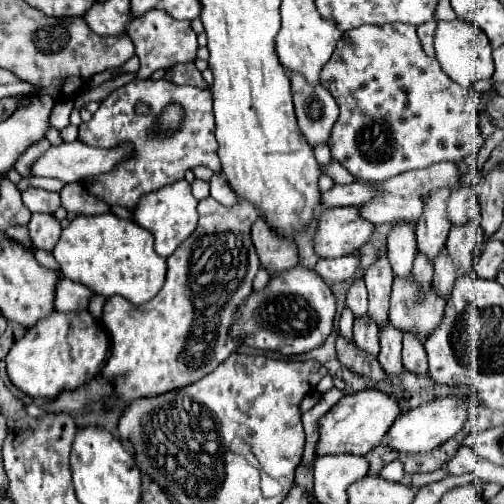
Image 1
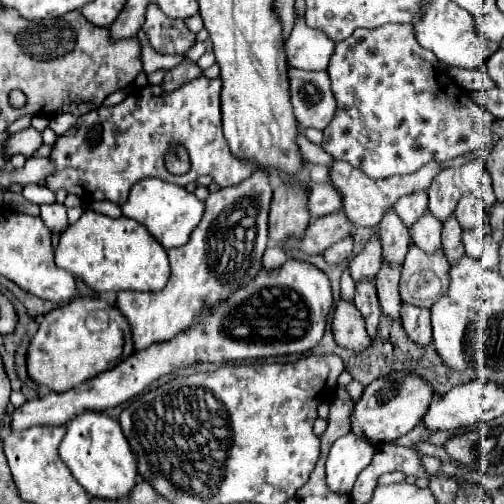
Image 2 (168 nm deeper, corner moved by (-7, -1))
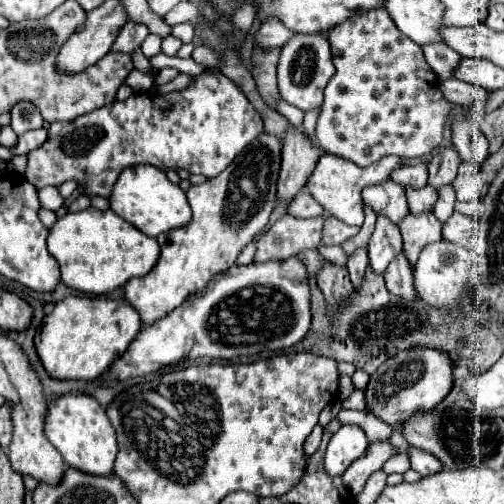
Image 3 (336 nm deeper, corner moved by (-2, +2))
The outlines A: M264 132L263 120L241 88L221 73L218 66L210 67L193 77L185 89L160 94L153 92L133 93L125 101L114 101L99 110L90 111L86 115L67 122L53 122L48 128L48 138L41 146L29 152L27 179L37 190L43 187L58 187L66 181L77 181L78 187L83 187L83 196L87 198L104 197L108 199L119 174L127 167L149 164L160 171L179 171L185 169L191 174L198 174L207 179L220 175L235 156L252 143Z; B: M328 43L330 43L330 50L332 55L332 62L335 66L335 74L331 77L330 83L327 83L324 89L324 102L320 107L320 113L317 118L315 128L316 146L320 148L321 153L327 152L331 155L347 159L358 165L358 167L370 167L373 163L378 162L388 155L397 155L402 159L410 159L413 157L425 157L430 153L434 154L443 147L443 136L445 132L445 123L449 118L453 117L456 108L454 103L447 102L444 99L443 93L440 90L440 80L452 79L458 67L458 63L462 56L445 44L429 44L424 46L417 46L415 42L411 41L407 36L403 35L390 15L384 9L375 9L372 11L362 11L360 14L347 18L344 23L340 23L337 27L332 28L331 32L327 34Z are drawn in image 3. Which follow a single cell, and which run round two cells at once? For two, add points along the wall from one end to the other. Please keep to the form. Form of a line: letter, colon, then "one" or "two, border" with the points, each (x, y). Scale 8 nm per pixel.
A: one
B: two, border (422, 48), (427, 64), (438, 76), (439, 80)

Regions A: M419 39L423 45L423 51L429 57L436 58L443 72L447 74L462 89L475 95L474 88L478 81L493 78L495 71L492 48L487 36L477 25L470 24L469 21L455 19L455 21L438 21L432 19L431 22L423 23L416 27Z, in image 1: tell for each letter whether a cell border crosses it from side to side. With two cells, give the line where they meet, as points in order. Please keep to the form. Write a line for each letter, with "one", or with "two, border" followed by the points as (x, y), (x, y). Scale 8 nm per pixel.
A: two, border (437, 22), (433, 33), (435, 57)

